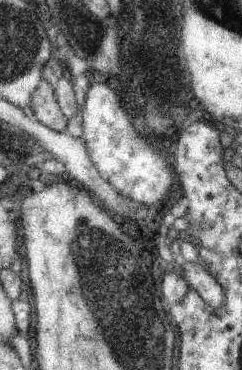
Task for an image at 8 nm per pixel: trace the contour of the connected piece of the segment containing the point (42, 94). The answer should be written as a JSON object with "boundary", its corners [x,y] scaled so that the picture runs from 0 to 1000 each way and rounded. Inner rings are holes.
{"boundary":[[[169,214],[136,241],[120,276],[136,311],[169,335],[223,354],[273,346],[277,319],[236,281],[223,238],[186,214]]]}

